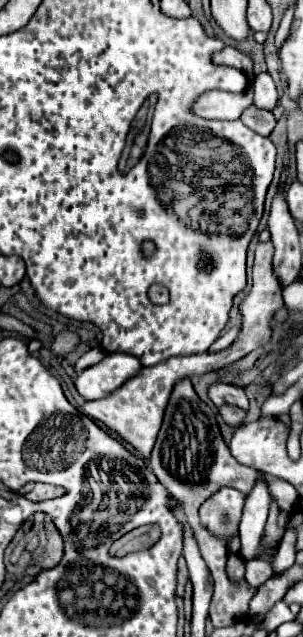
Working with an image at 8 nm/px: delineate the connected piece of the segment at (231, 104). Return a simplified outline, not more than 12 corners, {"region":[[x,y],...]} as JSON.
{"region":[[206,92],[196,114],[210,120],[238,120],[252,104],[244,92]]}

